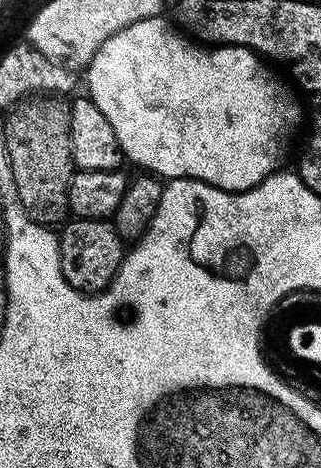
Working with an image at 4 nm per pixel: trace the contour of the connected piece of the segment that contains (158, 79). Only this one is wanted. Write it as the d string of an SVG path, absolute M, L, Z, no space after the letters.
M163 17L154 19L142 19L109 37L99 49L91 62L85 68L87 74L86 94L109 117L109 125L113 125L113 133L117 133L117 141L121 145L124 156L147 173L154 173L156 176L173 179L200 179L210 187L217 187L228 193L248 191L256 187L258 183L264 183L270 175L276 174L280 166L279 158L283 155L283 134L287 131L287 107L283 104L283 91L279 83L266 71L264 60L247 47L224 47L215 45L208 49L198 42L192 41L182 30L176 29L170 22L163 20Z

